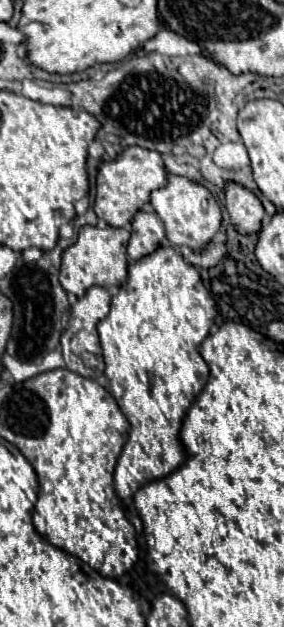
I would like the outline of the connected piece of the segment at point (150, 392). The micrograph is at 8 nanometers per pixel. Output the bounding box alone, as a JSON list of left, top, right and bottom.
[97,244,217,504]

